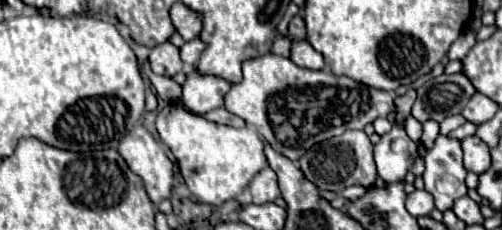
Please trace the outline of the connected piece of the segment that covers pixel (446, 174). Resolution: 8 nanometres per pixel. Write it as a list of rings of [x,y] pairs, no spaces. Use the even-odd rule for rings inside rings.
[[[445,134],[437,136],[433,148],[425,154],[423,182],[425,190],[435,198],[435,208],[451,210],[453,202],[467,196],[467,170],[463,166],[461,140]]]

